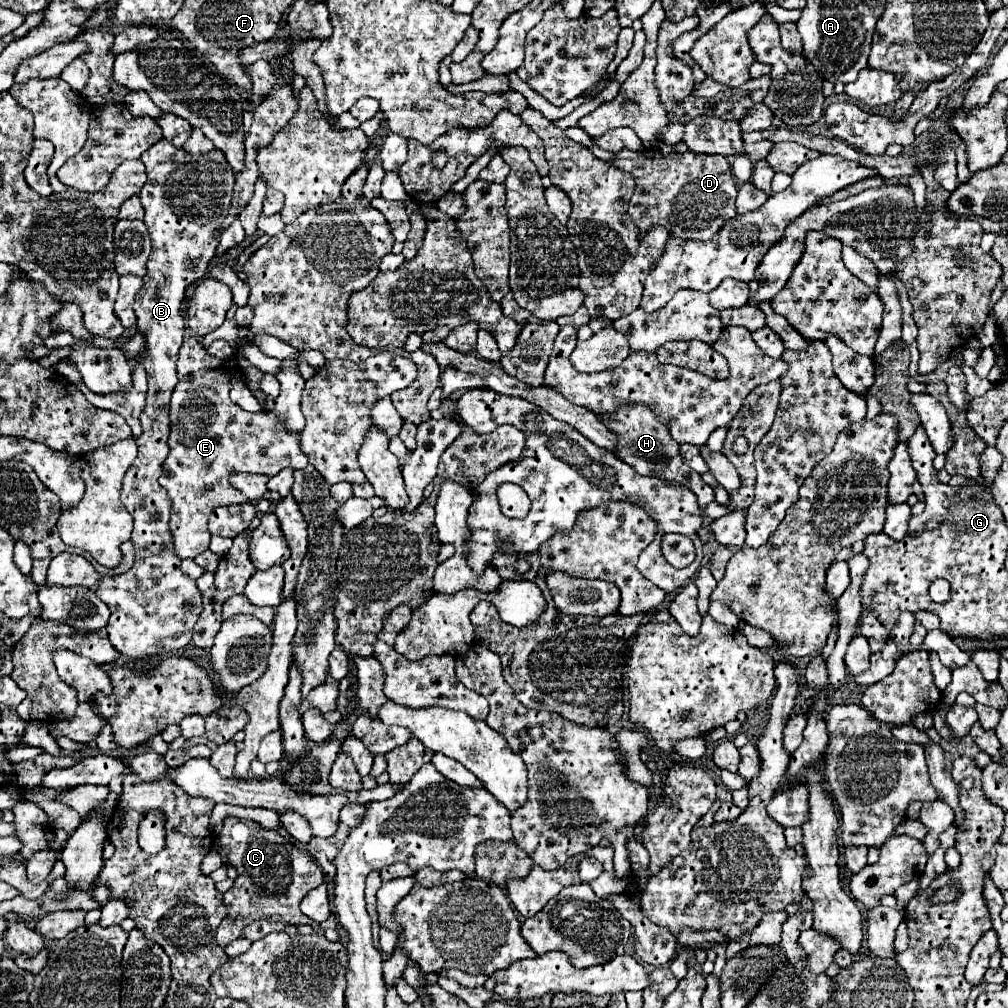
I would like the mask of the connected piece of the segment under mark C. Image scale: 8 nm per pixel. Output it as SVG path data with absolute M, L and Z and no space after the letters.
M227 817L219 835L219 847L229 849L229 861L239 873L233 887L223 895L227 917L217 927L215 935L221 947L241 937L243 927L257 919L281 921L289 925L311 925L319 931L319 923L305 917L299 903L311 889L323 883L323 871L307 851L291 843L289 835L283 837L279 831L267 831L255 821Z

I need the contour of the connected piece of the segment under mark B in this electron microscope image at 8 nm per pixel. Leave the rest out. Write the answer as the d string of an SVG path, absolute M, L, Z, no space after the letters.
M161 139L141 155L141 161L145 163L147 183L141 189L139 197L141 197L141 203L145 207L145 219L143 221L149 229L153 253L151 253L149 263L147 263L145 295L135 297L133 309L137 315L137 331L143 333L145 345L147 345L143 365L145 365L147 377L149 377L149 391L147 391L147 399L145 399L145 409L139 417L141 427L143 427L141 437L137 437L139 453L137 453L137 459L131 463L129 471L125 473L123 495L121 495L125 509L135 519L135 527L133 527L133 535L131 535L131 541L135 543L135 565L119 577L107 577L107 575L99 575L92 564L87 559L83 559L81 555L61 553L51 561L51 565L47 569L47 585L87 587L109 607L109 611L111 611L111 617L107 623L109 641L121 655L125 655L131 661L151 659L151 657L169 657L169 655L175 655L173 651L181 651L181 649L189 647L193 625L197 623L197 619L203 611L201 593L199 593L195 581L189 579L179 569L181 559L175 555L173 537L169 531L171 499L169 499L167 491L159 485L157 479L161 477L163 463L169 455L169 445L167 445L169 431L171 431L169 429L169 401L171 401L171 393L177 385L175 363L177 363L179 349L181 349L183 335L185 335L185 305L183 305L185 289L191 283L199 281L207 273L209 261L215 257L215 249L217 249L217 241L219 241L219 235L215 235L215 231L231 207L231 195L233 195L233 185L235 185L233 169L229 167L225 155L217 149L211 153L189 155L189 153L173 147L173 143L169 143L167 139Z

